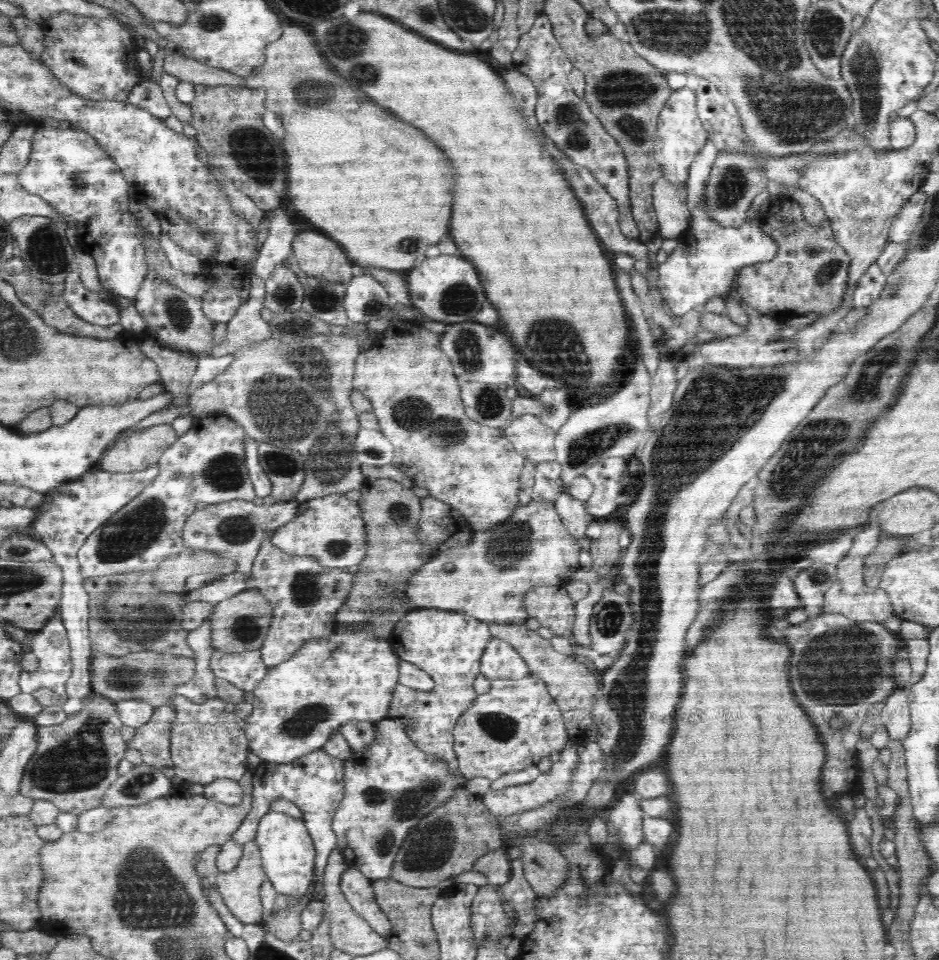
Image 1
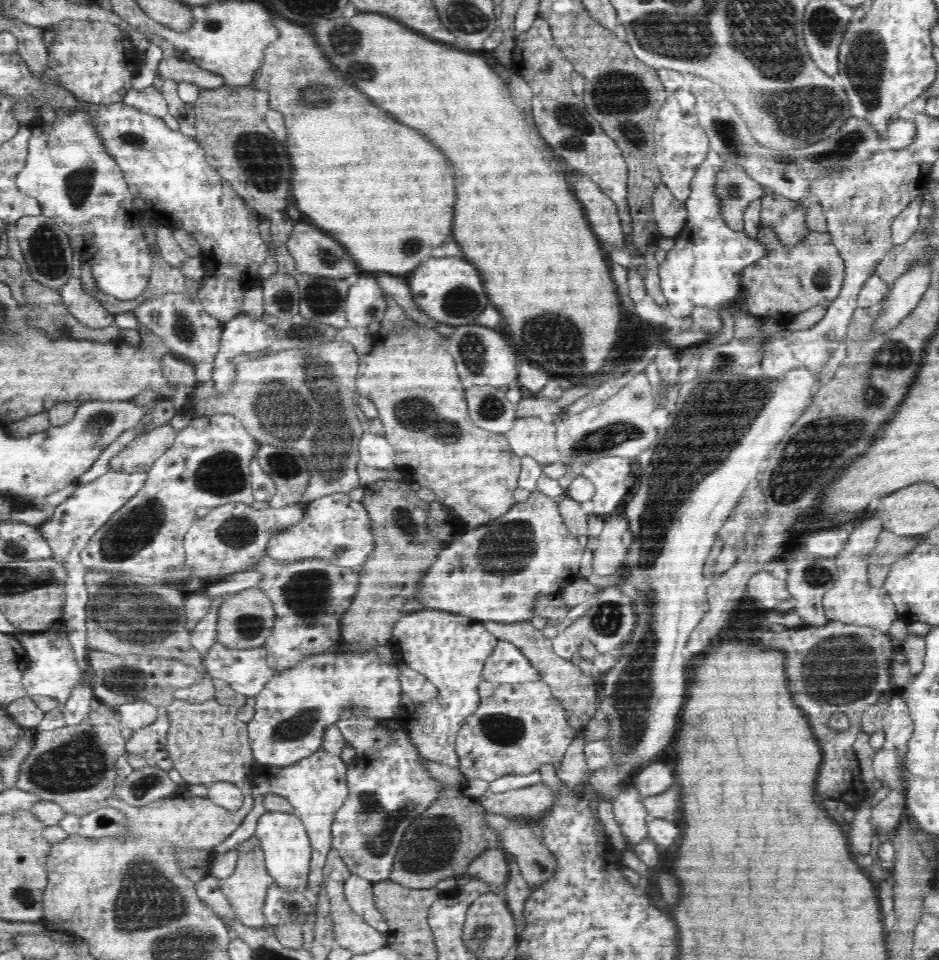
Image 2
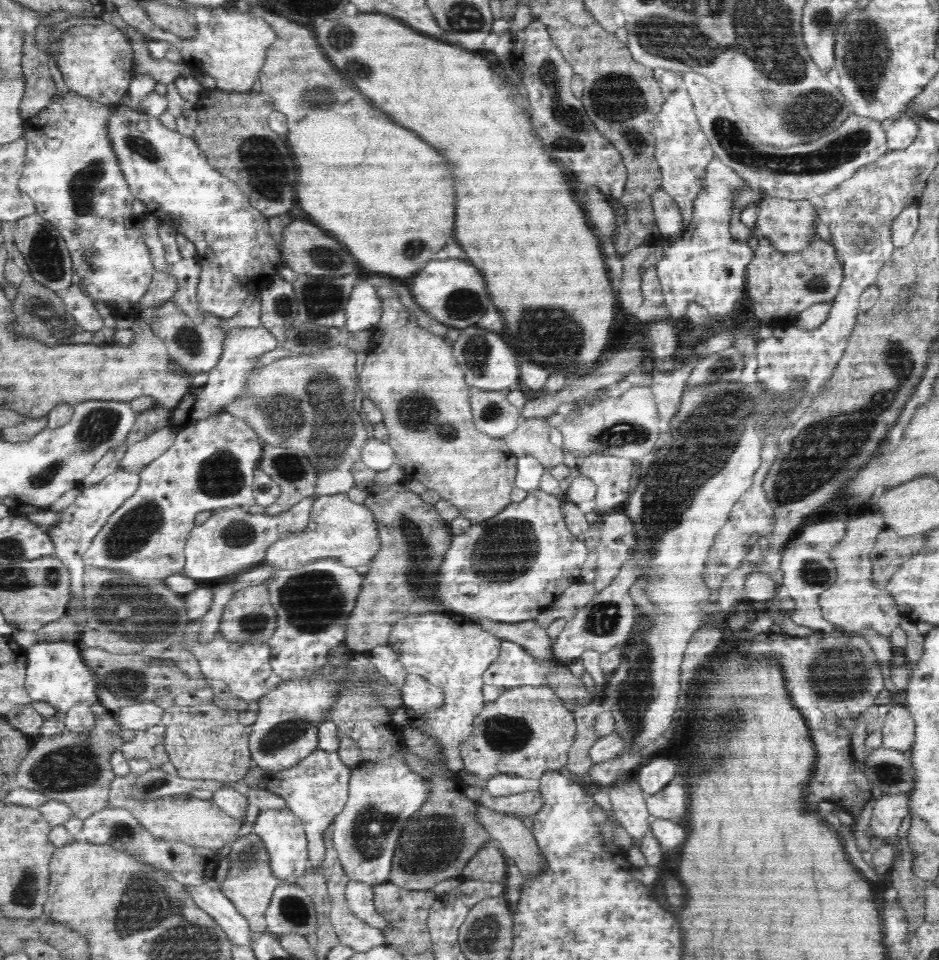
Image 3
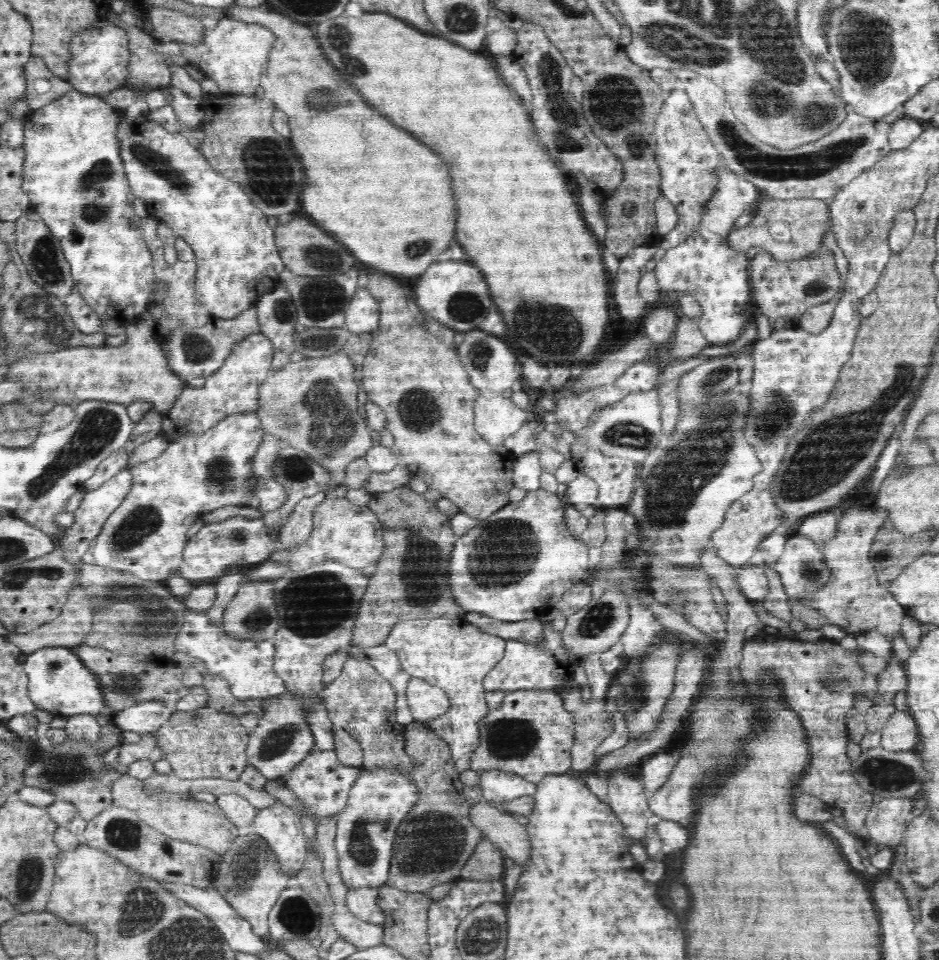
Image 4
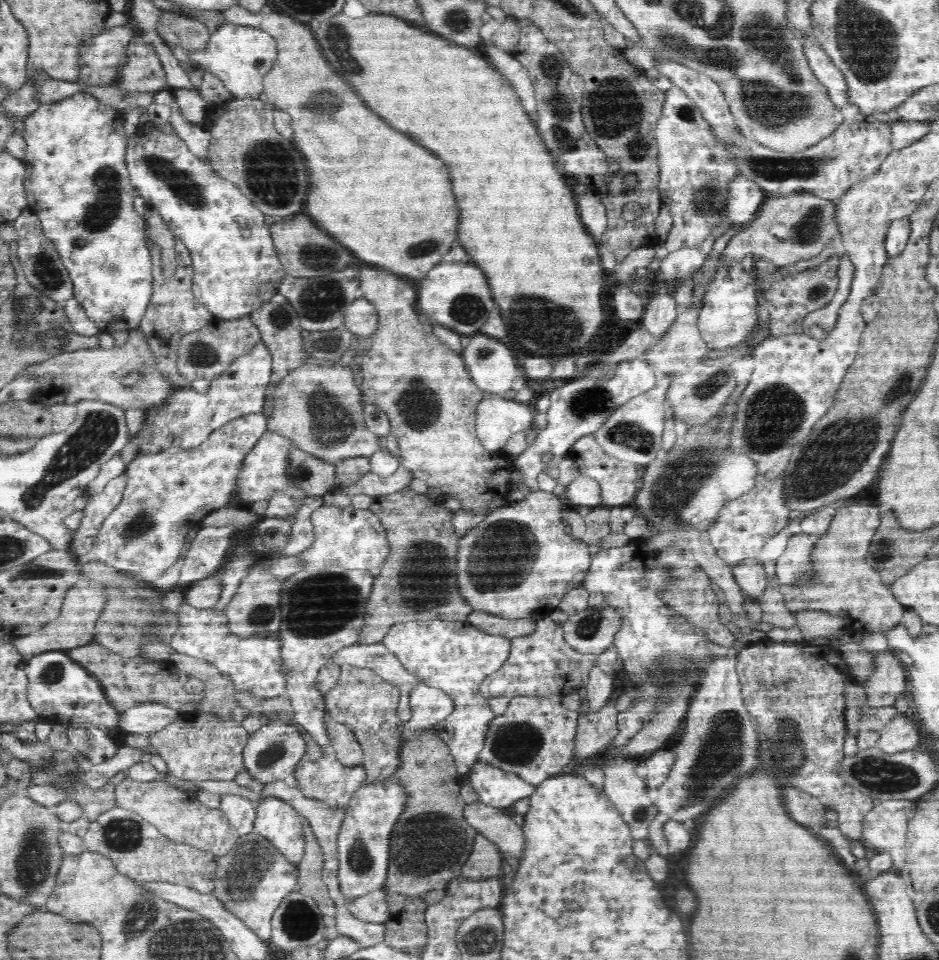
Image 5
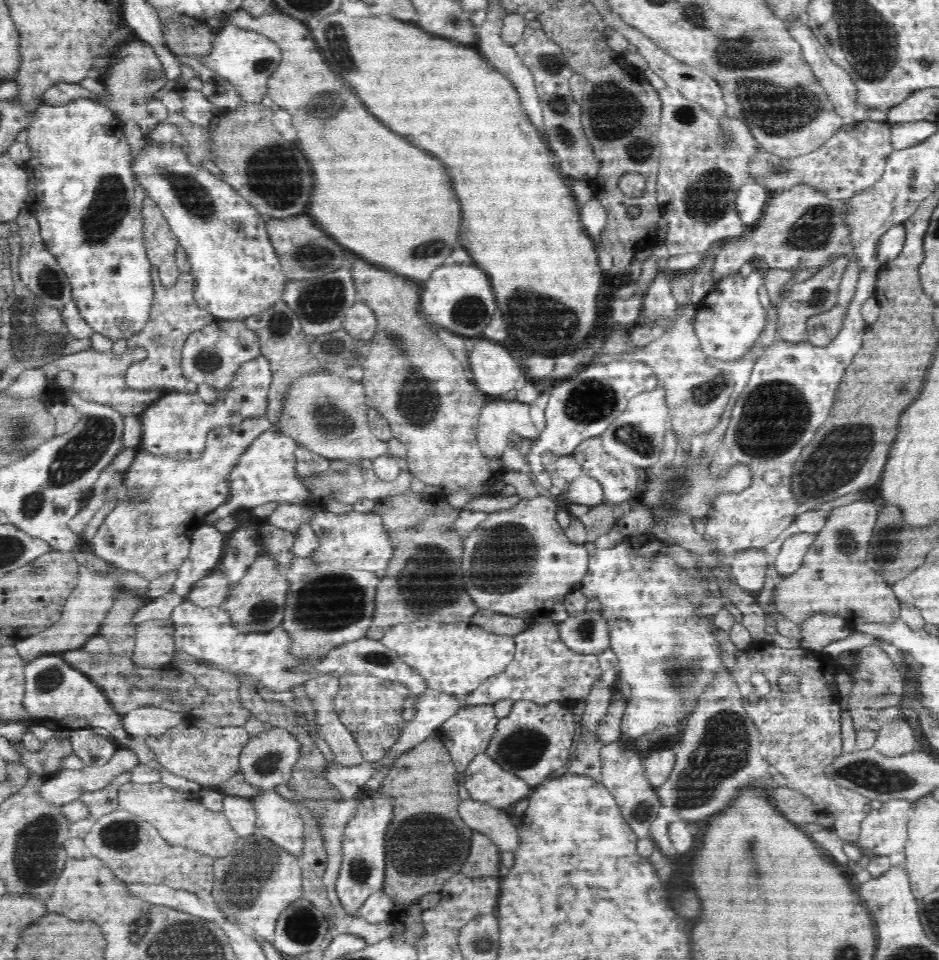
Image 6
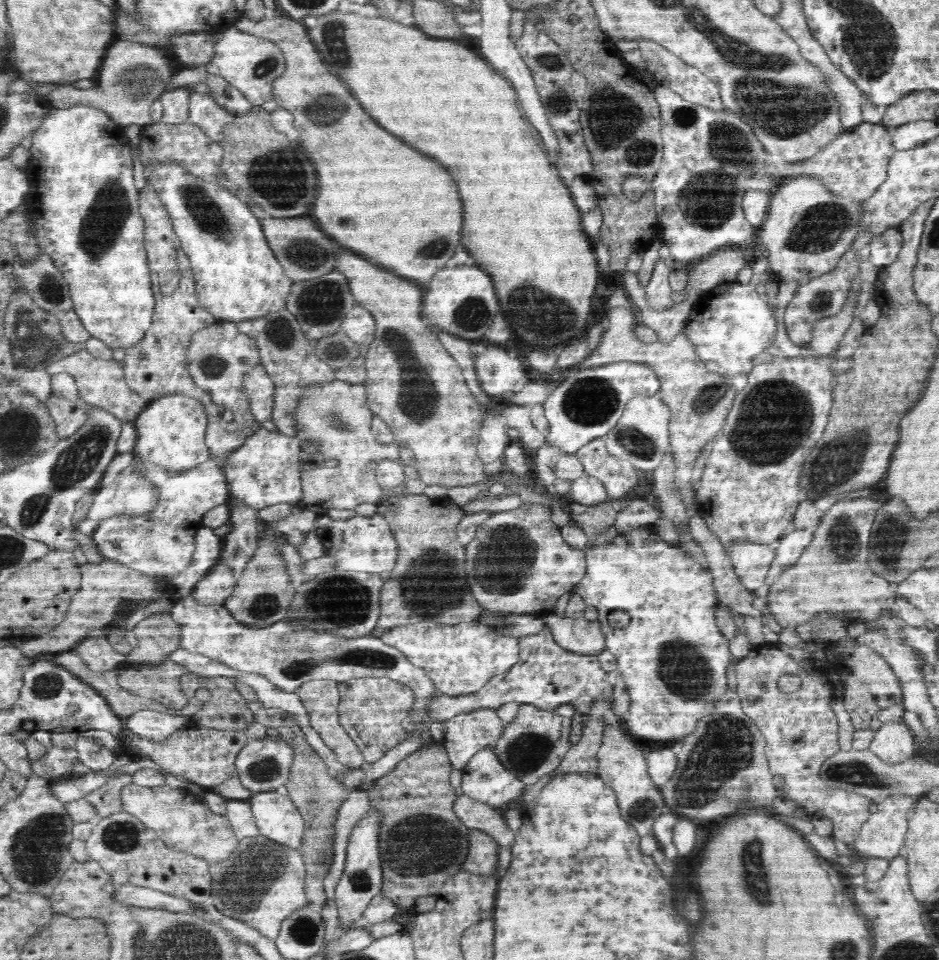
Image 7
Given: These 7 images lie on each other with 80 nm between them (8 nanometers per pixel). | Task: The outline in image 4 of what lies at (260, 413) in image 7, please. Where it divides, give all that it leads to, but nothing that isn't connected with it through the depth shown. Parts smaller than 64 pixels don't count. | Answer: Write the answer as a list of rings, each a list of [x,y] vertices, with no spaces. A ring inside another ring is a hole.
[[[262,334],[251,335],[241,341],[224,365],[206,377],[203,388],[193,388],[188,384],[174,406],[162,412],[161,433],[170,443],[178,442],[184,436],[200,436],[230,414],[256,412],[260,404],[259,386],[268,378],[274,352],[274,345]]]

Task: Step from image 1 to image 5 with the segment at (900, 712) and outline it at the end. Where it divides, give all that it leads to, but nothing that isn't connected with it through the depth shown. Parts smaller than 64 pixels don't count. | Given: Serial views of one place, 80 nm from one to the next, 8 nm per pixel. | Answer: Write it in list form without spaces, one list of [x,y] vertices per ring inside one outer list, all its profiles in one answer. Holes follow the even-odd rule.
[[[898,713],[879,731],[877,746],[887,753],[915,749],[920,744],[918,727],[919,724],[911,713]]]

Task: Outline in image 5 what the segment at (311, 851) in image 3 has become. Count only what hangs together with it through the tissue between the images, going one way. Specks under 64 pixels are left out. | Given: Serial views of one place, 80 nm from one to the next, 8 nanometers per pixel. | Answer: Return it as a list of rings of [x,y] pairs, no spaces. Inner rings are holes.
[[[329,750],[318,762],[300,761],[290,782],[298,787],[305,797],[324,801],[329,808],[347,808],[352,794],[362,786],[364,780],[367,780],[364,765],[346,766],[337,759],[337,755],[333,751]]]

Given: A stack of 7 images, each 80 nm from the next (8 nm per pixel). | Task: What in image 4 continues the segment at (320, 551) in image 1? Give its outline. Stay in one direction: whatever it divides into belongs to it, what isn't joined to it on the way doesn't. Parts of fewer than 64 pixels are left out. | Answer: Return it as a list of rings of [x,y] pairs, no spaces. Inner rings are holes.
[[[347,498],[324,499],[316,506],[310,538],[290,550],[272,552],[267,560],[286,561],[292,571],[301,571],[328,560],[344,562],[346,566],[362,571],[362,568],[376,564],[384,552],[383,527],[376,513],[367,505],[356,506]]]

